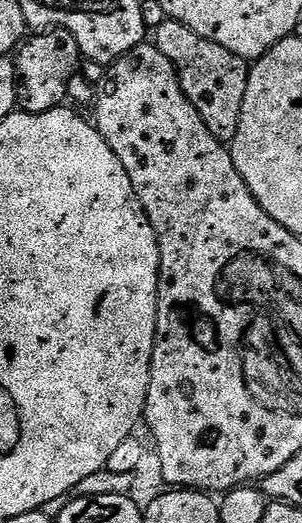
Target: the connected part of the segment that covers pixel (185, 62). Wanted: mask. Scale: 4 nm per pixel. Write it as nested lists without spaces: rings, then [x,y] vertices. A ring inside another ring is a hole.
[[[165,18],[152,32],[152,42],[171,61],[177,71],[179,85],[195,105],[195,113],[203,117],[203,125],[211,129],[211,137],[220,143],[232,144],[235,133],[239,133],[239,117],[243,113],[243,97],[247,97],[247,81],[250,64],[243,57],[231,53],[231,49],[223,49],[223,45],[215,45],[215,41],[207,41],[207,37],[199,37],[187,25],[174,19]]]

